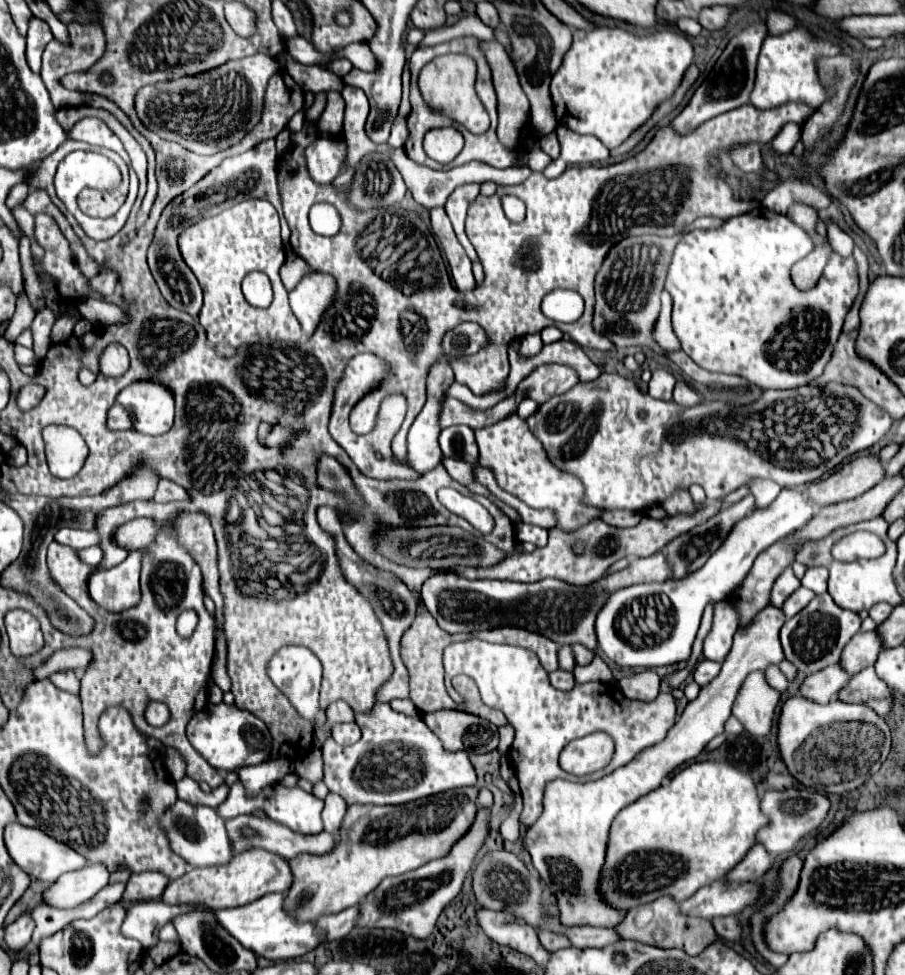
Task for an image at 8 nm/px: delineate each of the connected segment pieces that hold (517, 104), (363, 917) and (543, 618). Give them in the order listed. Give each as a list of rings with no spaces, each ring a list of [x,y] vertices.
[[[484,42],[484,54],[488,58],[488,64],[492,68],[492,78],[494,78],[494,88],[496,88],[496,94],[498,94],[498,116],[500,116],[500,122],[498,122],[498,140],[504,148],[514,148],[516,146],[516,140],[520,138],[520,130],[522,126],[530,120],[530,102],[520,86],[520,80],[518,80],[518,74],[516,74],[516,68],[510,60],[510,56],[506,54],[506,50],[502,48],[502,44],[498,42]]]
[[[478,810],[474,826],[460,842],[454,844],[452,852],[446,858],[430,860],[428,864],[424,864],[418,870],[412,870],[412,872],[406,872],[406,874],[400,874],[394,878],[384,878],[378,884],[378,888],[372,890],[358,904],[358,912],[360,912],[358,926],[392,928],[392,930],[398,930],[402,934],[410,934],[418,940],[426,940],[432,934],[440,912],[444,910],[444,906],[448,902],[454,900],[454,896],[462,888],[464,876],[472,870],[474,858],[476,858],[482,842],[486,840],[488,820],[490,820],[490,814],[486,810]]]
[[[654,554],[650,558],[634,560],[620,572],[610,572],[604,578],[592,582],[590,586],[574,586],[564,580],[540,580],[534,584],[500,582],[500,580],[468,580],[456,572],[438,572],[428,578],[422,586],[422,602],[428,606],[430,614],[438,620],[440,628],[446,632],[474,632],[494,626],[520,626],[530,632],[542,632],[556,644],[582,644],[598,654],[598,642],[594,634],[594,618],[604,606],[610,592],[644,584],[644,582],[664,582],[670,576],[670,566],[664,554]]]

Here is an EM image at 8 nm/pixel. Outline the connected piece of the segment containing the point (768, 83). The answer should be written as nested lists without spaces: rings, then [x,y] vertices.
[[[794,28],[782,36],[768,36],[762,44],[756,68],[756,86],[750,94],[750,102],[756,108],[776,108],[786,102],[804,102],[818,108],[826,100],[826,90],[816,76],[816,60],[822,56],[834,56],[840,46],[830,42],[816,42],[804,28]]]

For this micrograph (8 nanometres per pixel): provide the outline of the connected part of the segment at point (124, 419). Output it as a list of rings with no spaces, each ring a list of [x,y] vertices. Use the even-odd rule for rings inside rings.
[[[114,404],[114,406],[108,410],[106,428],[108,428],[108,430],[130,430],[130,428],[132,428],[132,422],[130,422],[128,410],[122,410],[122,406]]]

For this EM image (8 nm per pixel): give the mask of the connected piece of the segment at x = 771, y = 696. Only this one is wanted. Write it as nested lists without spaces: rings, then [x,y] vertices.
[[[762,670],[752,672],[732,706],[732,714],[742,722],[742,726],[756,736],[766,736],[772,726],[774,708],[780,700],[778,690],[774,690],[768,682]]]

